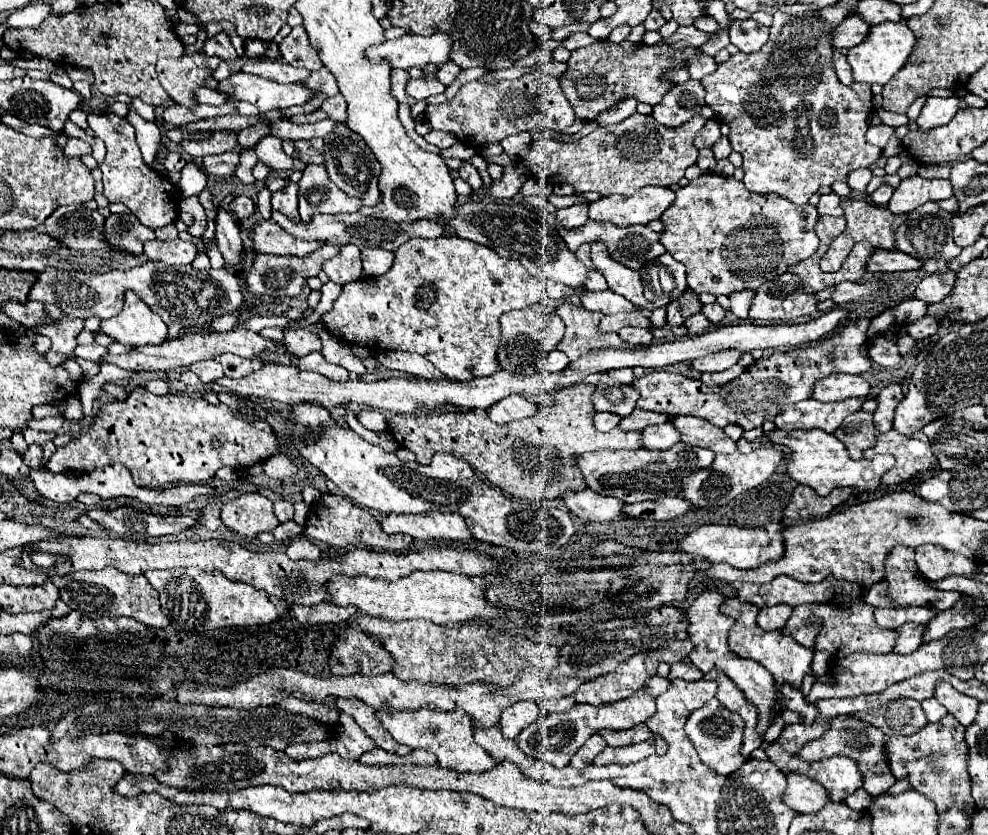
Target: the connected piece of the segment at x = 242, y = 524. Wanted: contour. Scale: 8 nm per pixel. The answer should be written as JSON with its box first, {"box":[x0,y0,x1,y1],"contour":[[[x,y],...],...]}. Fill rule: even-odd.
{"box":[221,493,279,537],"contour":[[[245,493],[227,501],[221,509],[221,521],[243,537],[257,537],[261,531],[273,531],[279,521],[273,513],[273,501],[259,493]]]}

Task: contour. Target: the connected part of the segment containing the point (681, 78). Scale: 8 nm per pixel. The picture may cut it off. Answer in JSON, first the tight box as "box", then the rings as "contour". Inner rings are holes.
{"box":[661,67,689,83],"contour":[[[679,67],[679,69],[669,69],[667,73],[661,75],[663,81],[671,81],[671,83],[685,83],[689,79],[689,71],[687,67]]]}

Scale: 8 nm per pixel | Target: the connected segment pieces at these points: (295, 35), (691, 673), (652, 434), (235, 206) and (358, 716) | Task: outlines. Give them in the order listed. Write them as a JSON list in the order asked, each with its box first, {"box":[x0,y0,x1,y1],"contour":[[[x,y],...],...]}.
[{"box":[279,25,321,71],"contour":[[[303,25],[293,27],[293,31],[279,43],[279,53],[289,65],[305,67],[309,71],[317,71],[321,67],[319,55],[311,47],[307,31],[303,29]]]},{"box":[671,663,703,681],"contour":[[[675,663],[671,665],[671,679],[683,679],[683,681],[697,681],[703,677],[703,673],[699,669],[695,669],[693,663]]]},{"box":[643,421,679,449],"contour":[[[671,421],[643,429],[643,447],[647,449],[671,449],[679,441],[679,431]]]},{"box":[229,195,255,219],"contour":[[[245,195],[235,197],[235,199],[229,203],[229,207],[231,207],[231,211],[233,211],[239,219],[247,219],[247,217],[251,217],[251,215],[255,213],[253,201],[251,201],[249,197],[245,197]]]},{"box":[339,699,413,755],"contour":[[[343,699],[343,701],[339,701],[339,709],[345,711],[347,715],[351,715],[351,717],[359,723],[359,727],[361,727],[379,747],[383,747],[385,751],[397,753],[397,755],[407,755],[407,753],[413,751],[413,749],[407,747],[407,745],[399,745],[399,743],[389,735],[389,731],[381,725],[377,713],[375,713],[373,709],[367,709],[367,705],[363,705],[361,701],[347,701],[347,699]]]}]

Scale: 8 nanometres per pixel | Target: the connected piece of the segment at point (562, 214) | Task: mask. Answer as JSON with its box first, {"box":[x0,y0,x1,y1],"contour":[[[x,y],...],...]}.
{"box":[555,203,589,229],"contour":[[[575,203],[567,209],[557,209],[555,223],[563,225],[563,227],[569,227],[569,229],[571,227],[581,227],[587,221],[587,209],[589,209],[587,203]]]}

